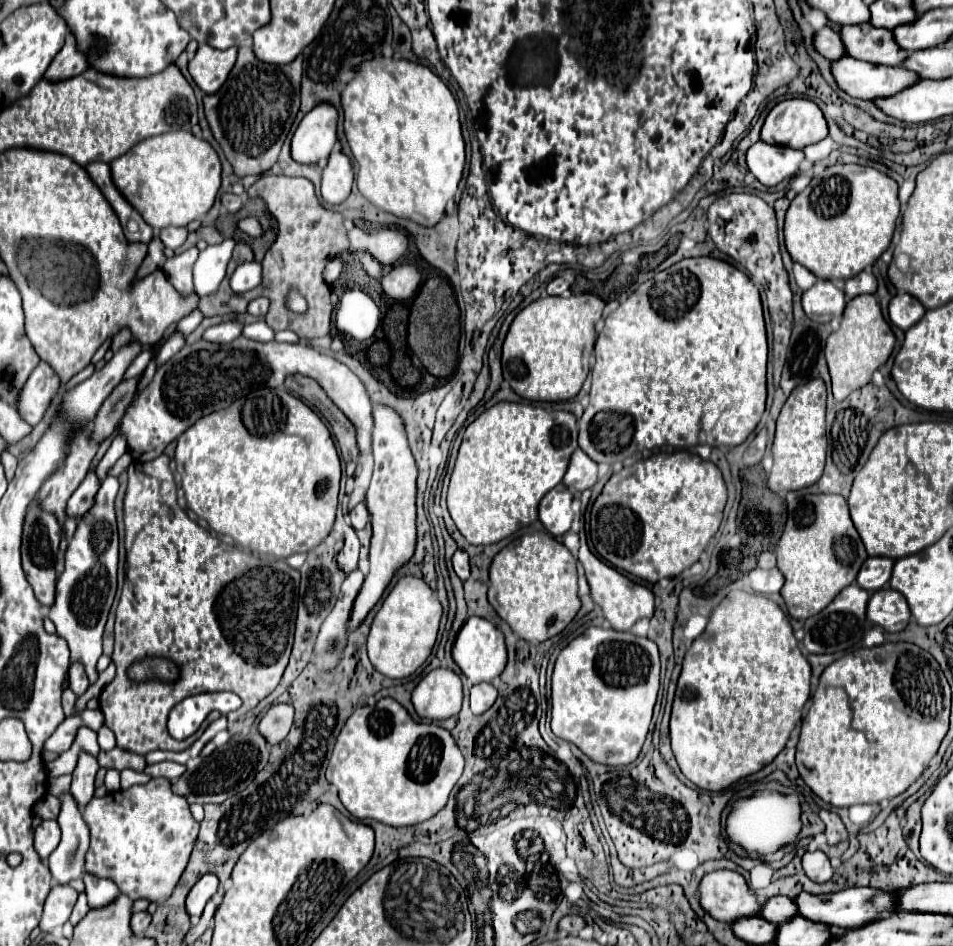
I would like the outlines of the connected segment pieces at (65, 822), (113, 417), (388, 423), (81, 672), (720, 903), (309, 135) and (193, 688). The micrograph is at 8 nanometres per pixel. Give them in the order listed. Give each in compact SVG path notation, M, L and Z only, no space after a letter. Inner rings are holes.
M71 793L61 797L61 813L57 823L61 827L61 843L49 855L49 869L57 883L69 883L71 879L81 877L85 871L85 853L89 851L89 827L83 821L81 807L73 801Z
M127 379L121 381L113 393L105 399L105 403L101 405L95 421L93 421L93 431L91 431L91 441L95 443L103 443L107 437L111 437L115 433L115 427L119 425L127 405L131 403L133 395L137 391L137 379Z
M373 405L373 457L375 457L375 471L373 479L367 491L367 509L371 515L373 525L373 537L371 537L371 567L369 573L359 589L359 597L355 597L351 615L349 615L349 631L359 629L359 625L365 621L369 611L377 605L377 601L383 597L385 589L389 587L395 573L411 561L417 545L417 463L409 449L407 433L405 433L405 421L401 421L401 415L395 409L389 409L385 405Z
M71 663L69 667L69 687L75 691L75 695L83 695L89 687L89 679L85 677L85 667L79 663Z
M727 869L713 871L703 877L699 899L711 917L729 925L741 917L759 917L763 905L749 891L745 877Z
M329 103L311 109L291 139L291 159L301 165L315 165L317 157L329 157L337 137L337 111Z
M161 455L153 461L147 463L131 463L129 467L129 485L127 485L127 495L125 495L125 549L127 549L127 566L126 580L122 588L121 601L117 607L117 619L115 619L115 651L113 651L113 661L117 665L117 675L115 679L101 691L99 697L99 705L101 711L105 715L105 725L115 733L117 737L117 747L145 755L149 751L155 749L169 749L169 751L183 751L187 749L195 735L185 739L185 741L177 741L167 733L167 715L171 711L173 705L177 705L179 701L183 701L189 695L197 695L197 693L205 693L205 691L231 691L235 695L241 697L243 705L233 711L229 715L229 721L237 721L241 717L245 717L247 711L251 711L261 699L265 699L281 681L281 675L287 667L287 659L291 653L291 645L293 645L293 631L295 631L295 619L297 619L297 587L299 587L299 571L291 569L283 559L273 557L273 555L265 555L247 547L241 547L239 543L233 541L233 537L226 535L226 543L221 539L215 539L207 529L203 529L201 525L197 525L195 521L189 519L189 515L179 507L177 503L177 485L173 479L173 473L169 469L167 463L167 455ZM145 657L165 657L169 661L173 661L179 667L179 679L175 681L175 687L139 687L139 681L133 681L127 671L129 667L137 661L137 659L145 659Z

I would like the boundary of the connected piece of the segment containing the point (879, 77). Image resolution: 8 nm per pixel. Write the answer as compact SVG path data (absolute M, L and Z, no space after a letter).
M849 55L831 61L831 73L837 85L855 99L889 97L913 85L919 79L915 73L907 69L873 65L867 61L853 59Z

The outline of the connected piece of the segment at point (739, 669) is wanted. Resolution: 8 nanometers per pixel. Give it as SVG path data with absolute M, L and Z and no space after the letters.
M729 591L709 617L707 629L683 659L671 711L671 747L681 773L699 789L721 791L769 765L785 747L809 697L811 667L799 653L787 615L763 595Z

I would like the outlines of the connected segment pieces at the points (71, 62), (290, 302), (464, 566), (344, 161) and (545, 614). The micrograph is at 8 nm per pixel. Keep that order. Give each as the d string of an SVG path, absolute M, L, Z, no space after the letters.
M67 35L63 49L57 53L57 57L51 61L49 69L45 71L45 79L51 83L65 81L65 79L71 79L75 75L81 75L85 69L87 69L85 57L77 51L75 39L71 35Z
M291 291L291 293L289 293L289 297L287 297L287 307L289 307L291 311L303 313L303 311L307 309L307 303L305 303L305 299L303 299L297 291Z
M461 549L455 551L455 555L453 555L453 569L455 569L455 573L457 573L457 577L461 581L465 581L469 577L469 557L467 557L465 551L461 551Z
M335 153L323 171L321 197L329 205L343 203L353 187L353 165L345 153Z
M525 533L495 555L489 569L489 603L521 639L529 643L547 641L559 635L581 607L575 563L567 547L549 533Z

